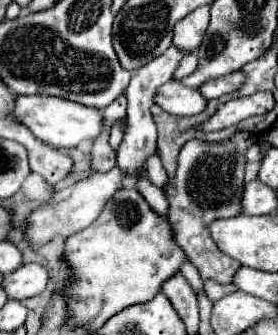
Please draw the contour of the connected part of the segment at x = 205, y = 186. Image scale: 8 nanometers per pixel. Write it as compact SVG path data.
M239 131L235 137L221 141L221 143L209 143L209 141L187 141L177 159L177 171L175 177L167 179L167 185L163 189L167 201L169 201L169 221L175 231L175 241L179 247L187 253L191 263L197 267L203 281L215 281L221 285L233 283L233 275L241 267L239 261L231 259L227 253L223 253L217 243L213 241L209 233L209 225L215 219L225 217L237 217L243 213L241 197L245 187L245 165L247 165L247 149L253 143L253 135L249 131Z

